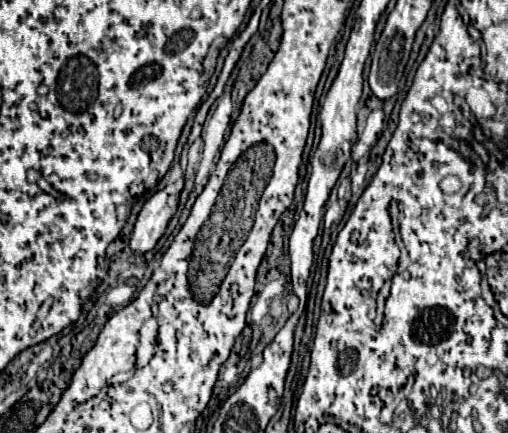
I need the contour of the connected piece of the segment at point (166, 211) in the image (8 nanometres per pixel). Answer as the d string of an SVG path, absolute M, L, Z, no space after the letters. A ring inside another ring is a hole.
M184 178L166 184L160 192L156 192L150 200L146 200L130 236L130 248L134 252L148 252L156 246L156 242L164 234L170 218L178 208L178 196L182 186Z

